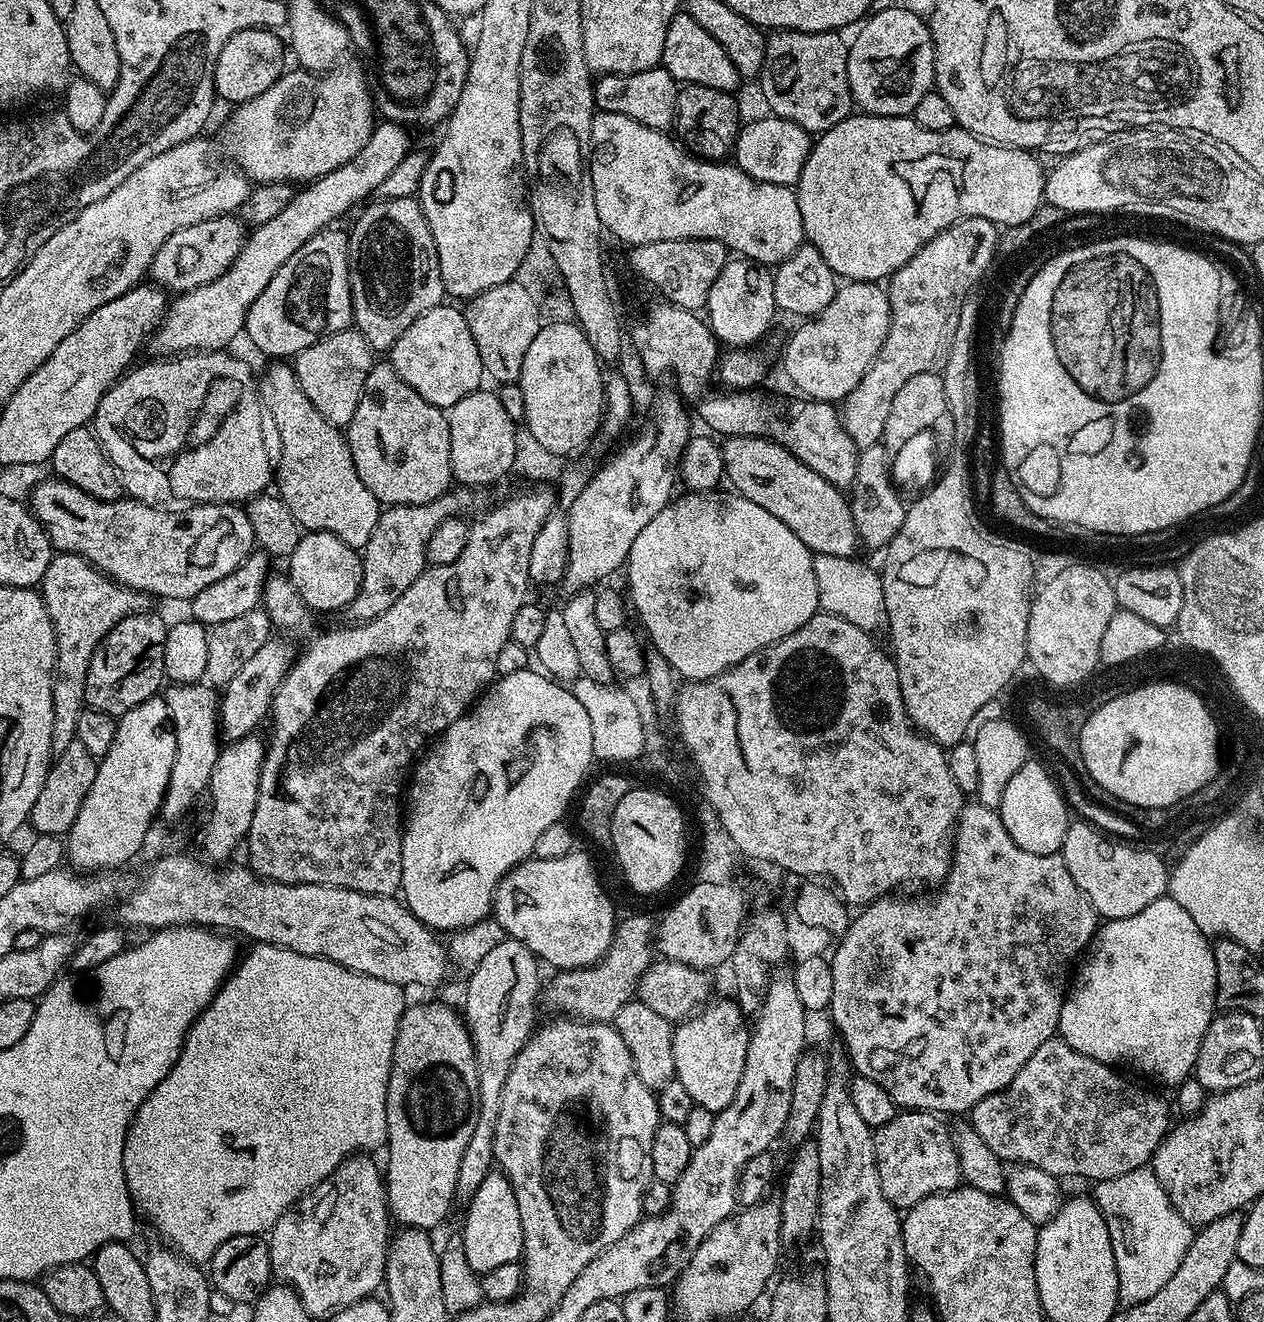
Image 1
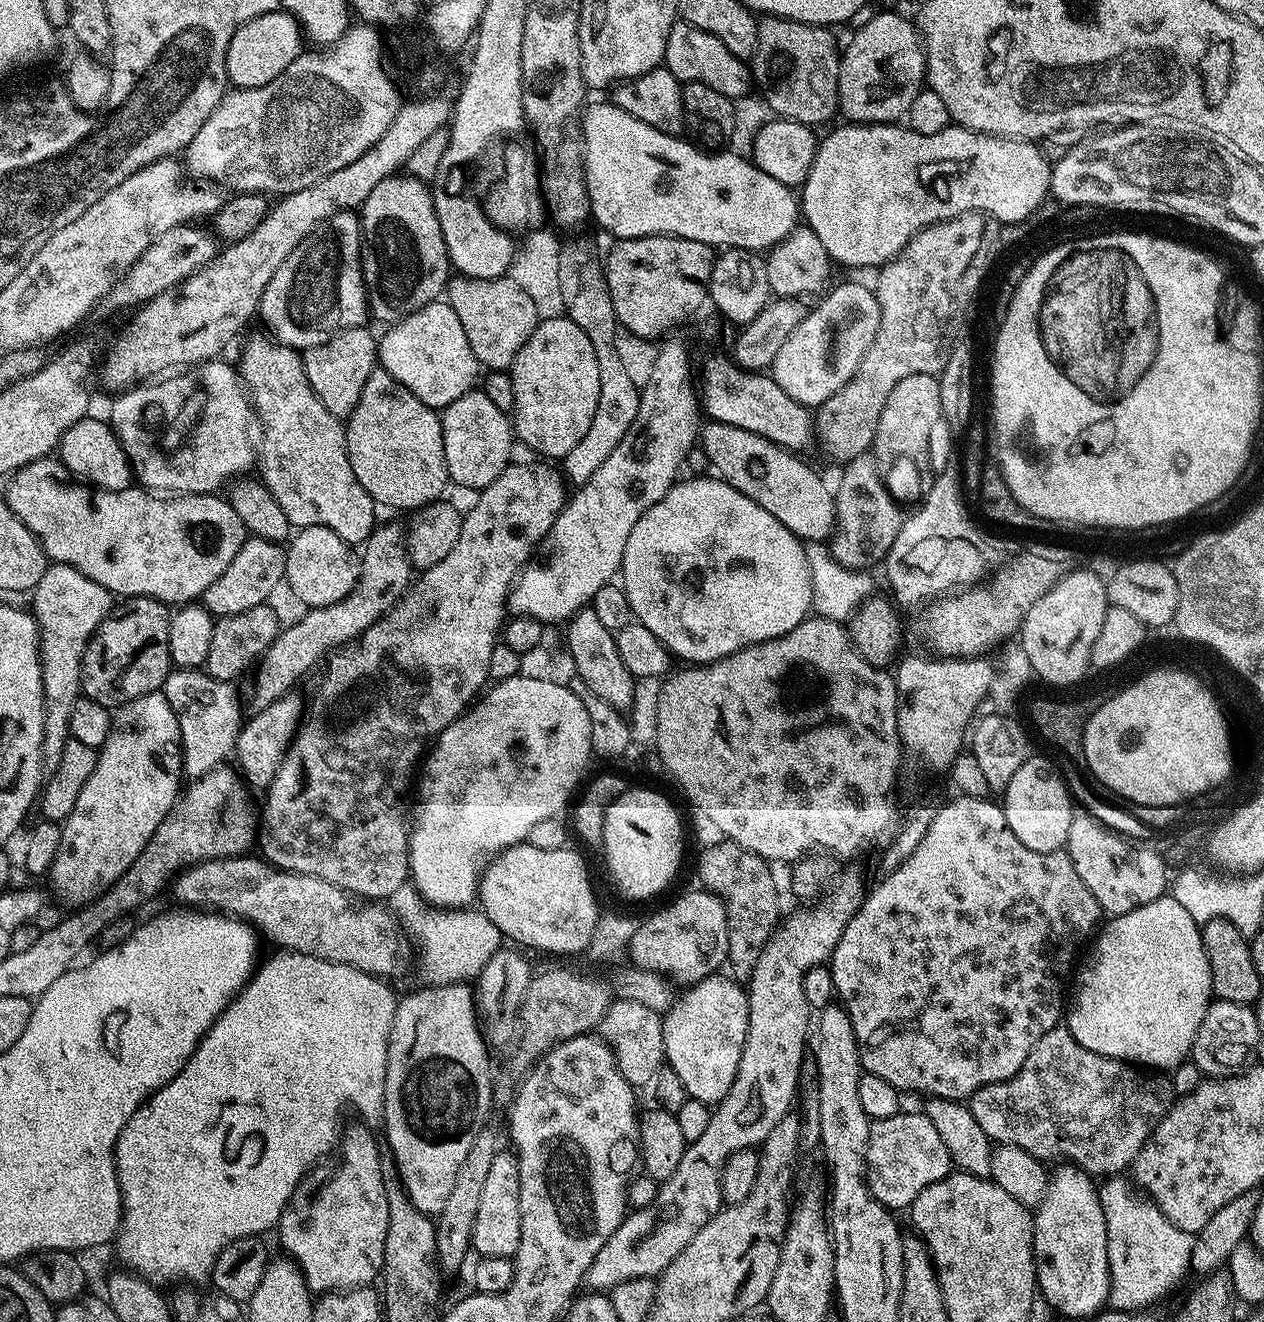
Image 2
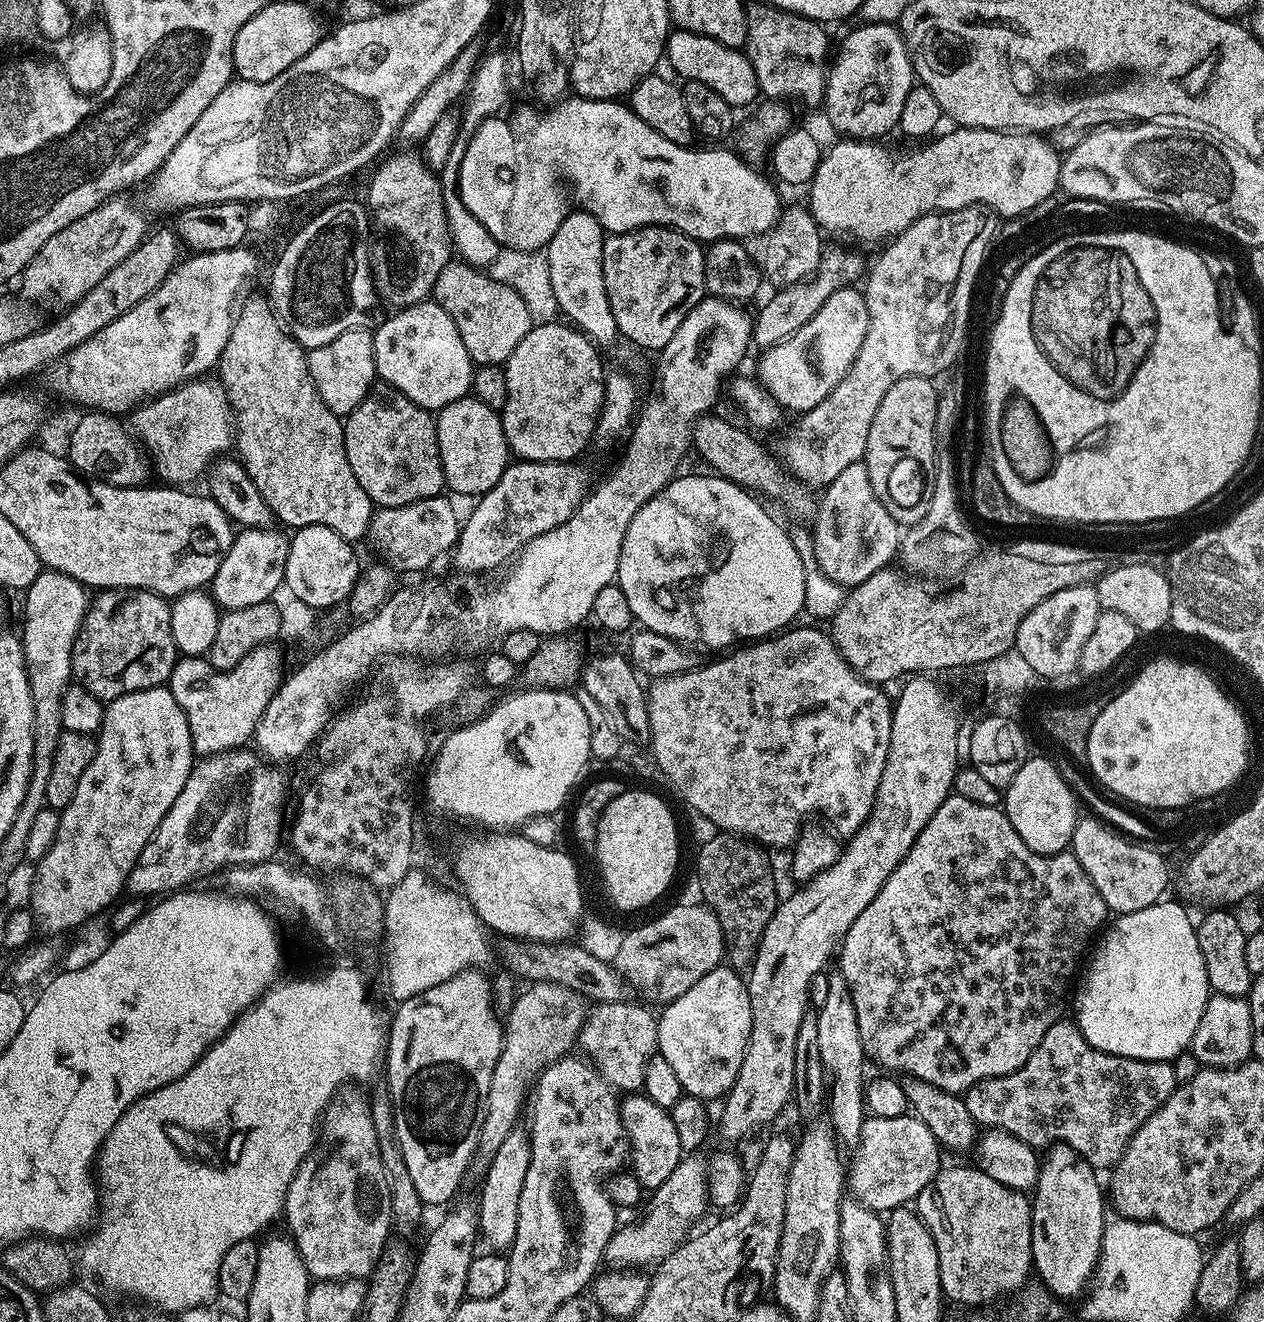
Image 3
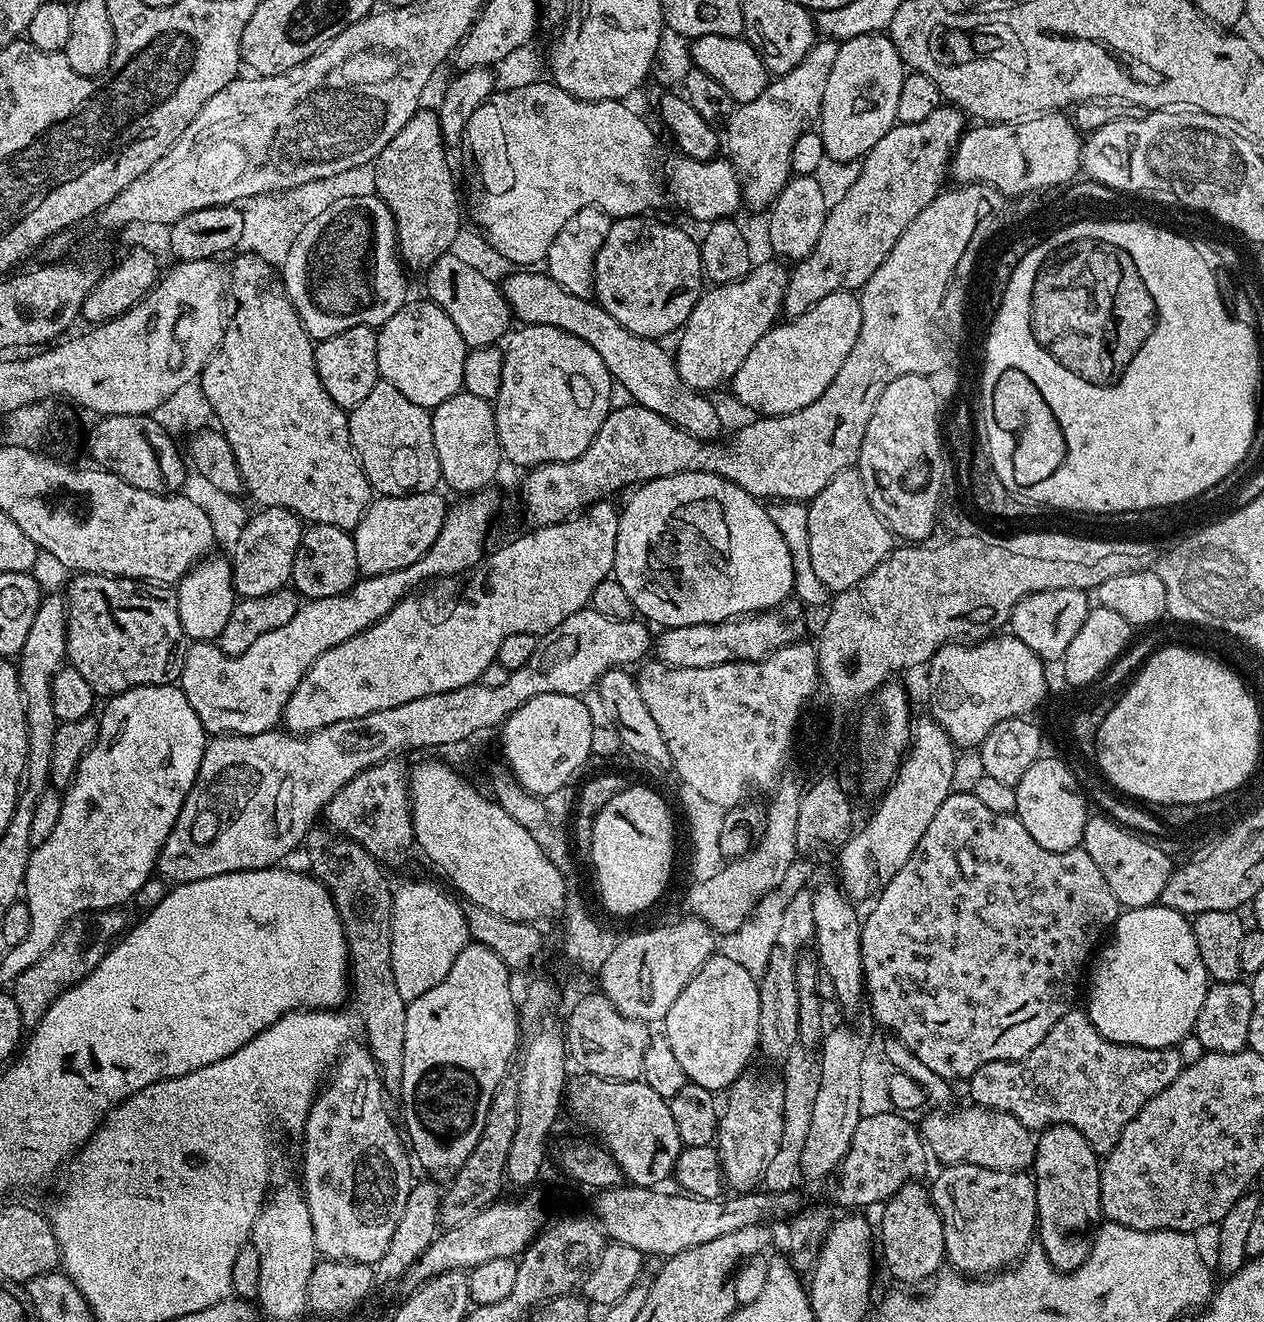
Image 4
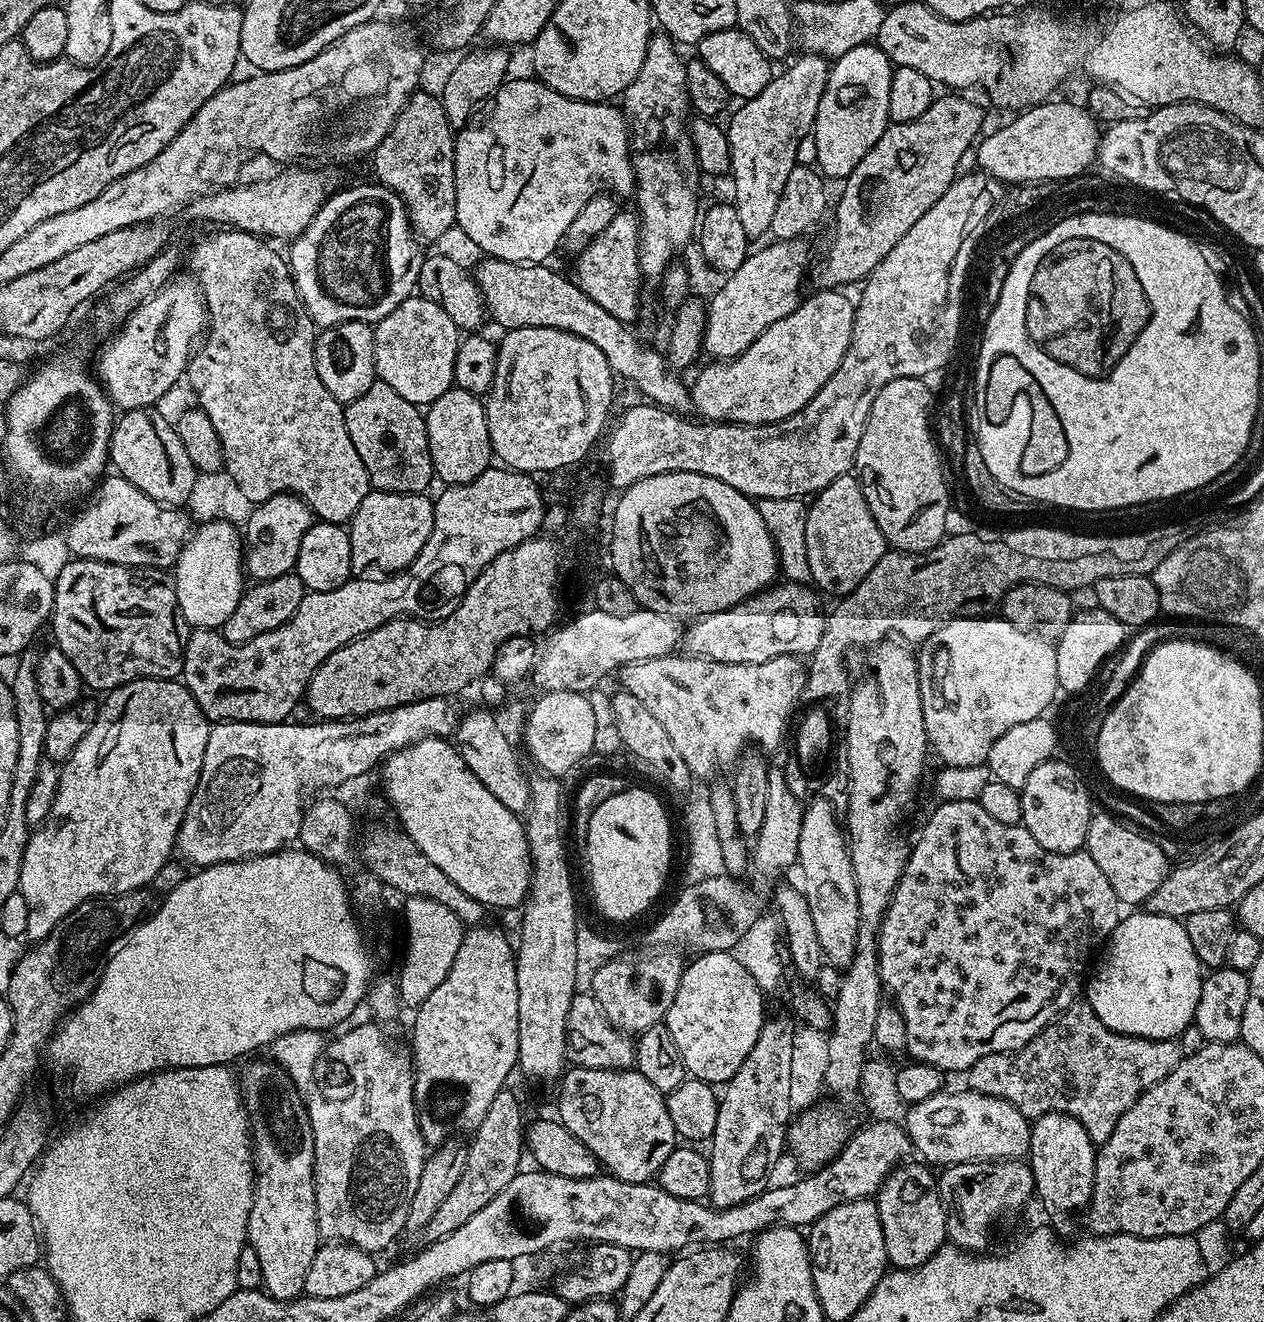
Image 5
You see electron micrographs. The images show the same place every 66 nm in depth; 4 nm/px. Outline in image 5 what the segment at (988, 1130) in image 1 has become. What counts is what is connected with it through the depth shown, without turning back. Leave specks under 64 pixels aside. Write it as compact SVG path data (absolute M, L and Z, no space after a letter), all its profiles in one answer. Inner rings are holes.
M1077 1002L1060 1013L1017 1052L986 1054L986 1058L978 1058L978 1062L968 1068L966 1079L971 1091L1002 1098L1023 1116L1035 1118L1051 1112L1061 1112L1078 1118L1078 1122L1086 1126L1086 1134L1090 1134L1093 1144L1099 1146L1106 1142L1106 1138L1110 1138L1110 1134L1114 1134L1118 1118L1122 1118L1122 1114L1134 1106L1134 1102L1147 1088L1162 1082L1162 1078L1166 1078L1166 1074L1170 1074L1170 1070L1174 1070L1181 1059L1180 1045L1175 1039L1151 1040L1118 1034L1110 1030L1110 1026L1104 1025L1102 1018L1094 1014L1090 1005Z

